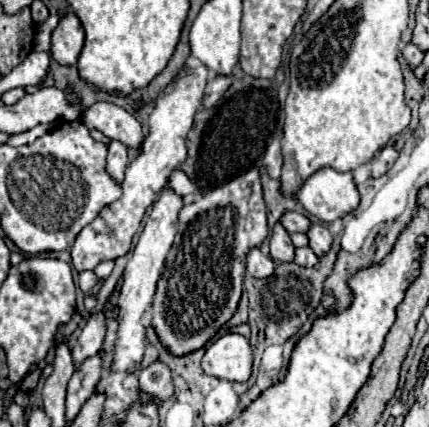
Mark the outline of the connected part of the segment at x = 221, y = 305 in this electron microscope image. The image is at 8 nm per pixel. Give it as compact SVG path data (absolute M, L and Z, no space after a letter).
M252 168L246 174L220 186L216 194L214 192L204 194L200 200L182 206L182 210L178 212L178 232L166 256L166 264L158 280L158 290L152 302L152 328L156 330L162 346L172 356L186 356L190 352L200 350L234 316L242 296L246 254L250 248L260 246L266 240L266 236L268 236L266 206L262 198L258 168Z

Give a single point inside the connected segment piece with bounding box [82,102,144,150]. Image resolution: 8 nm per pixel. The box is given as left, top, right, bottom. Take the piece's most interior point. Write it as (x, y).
(116, 123)

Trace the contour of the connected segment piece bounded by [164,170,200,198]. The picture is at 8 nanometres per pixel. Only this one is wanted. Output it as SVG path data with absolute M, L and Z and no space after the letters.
M172 170L172 174L170 174L164 190L174 190L182 198L188 196L188 194L200 194L200 188L182 170Z

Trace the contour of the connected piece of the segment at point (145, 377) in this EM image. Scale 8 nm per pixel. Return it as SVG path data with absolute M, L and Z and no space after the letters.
M156 360L148 368L140 370L140 390L156 400L168 400L174 394L170 368Z

